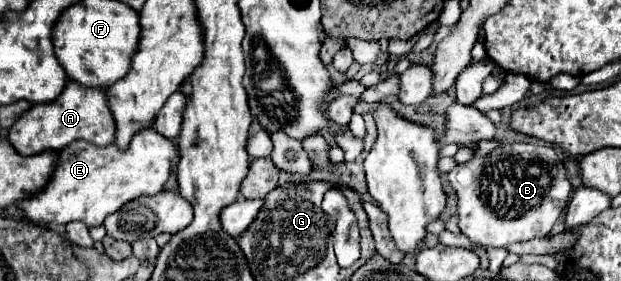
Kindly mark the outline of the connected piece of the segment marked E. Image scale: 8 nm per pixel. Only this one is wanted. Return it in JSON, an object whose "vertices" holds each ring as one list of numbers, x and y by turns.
{"vertices":[[154,129,138,131,126,151,120,151,116,145,98,147,86,141,74,141,58,151,58,165,46,189,26,201,18,201,16,207,22,209,24,219,34,225,66,225,70,221,82,221,88,227,102,225,104,219,124,203,162,191,176,155,178,147]]}

